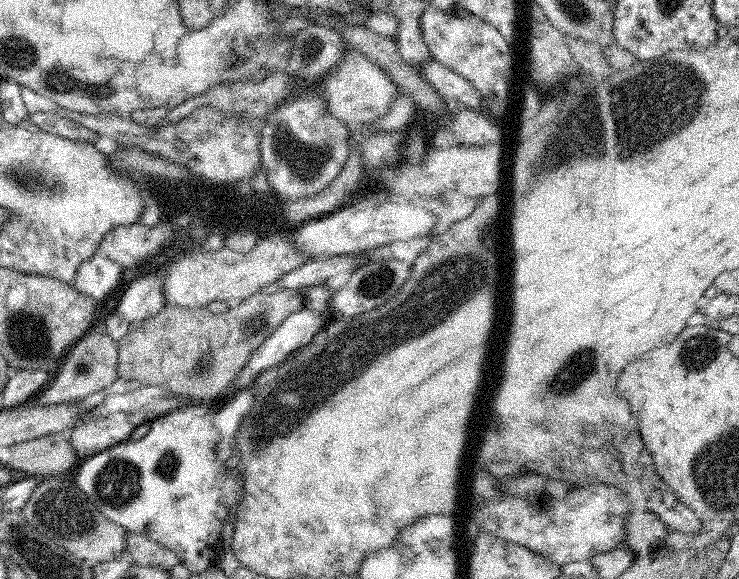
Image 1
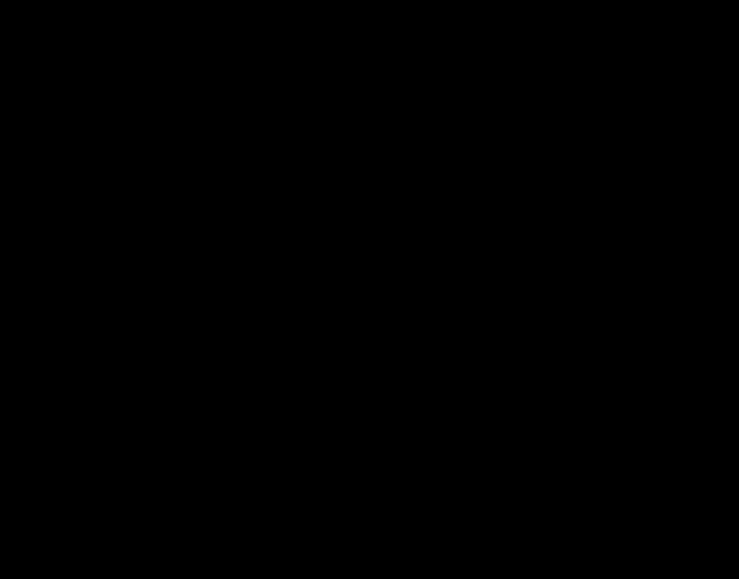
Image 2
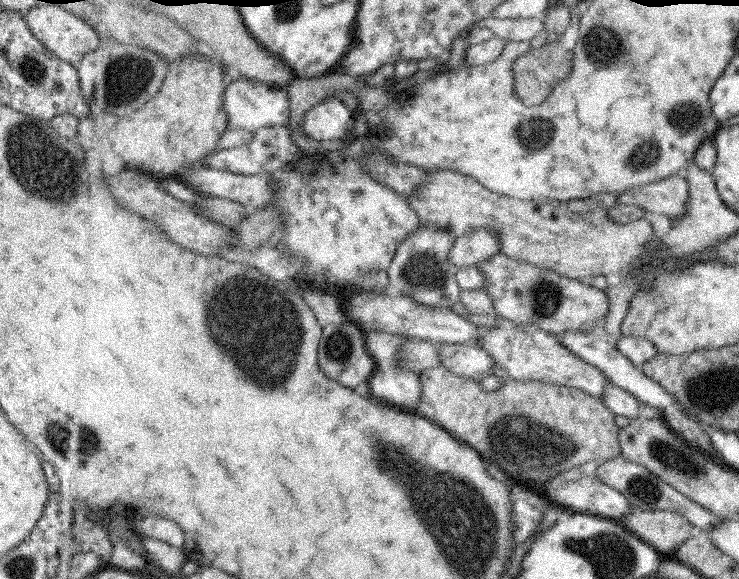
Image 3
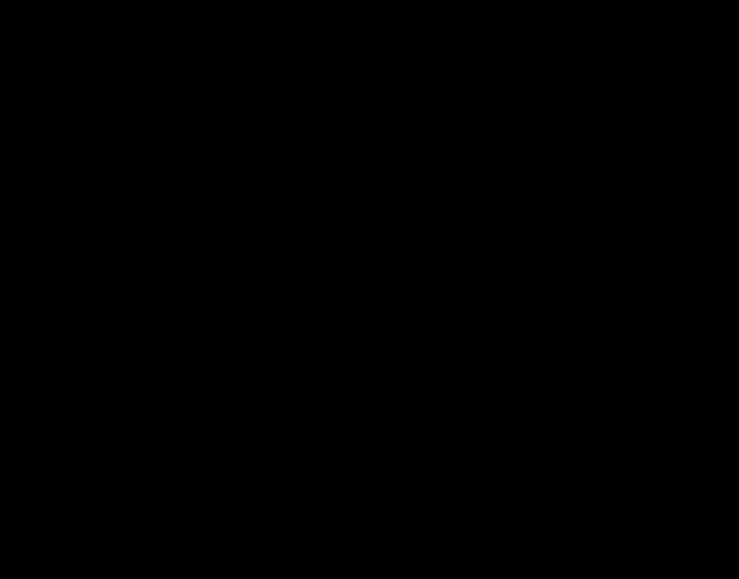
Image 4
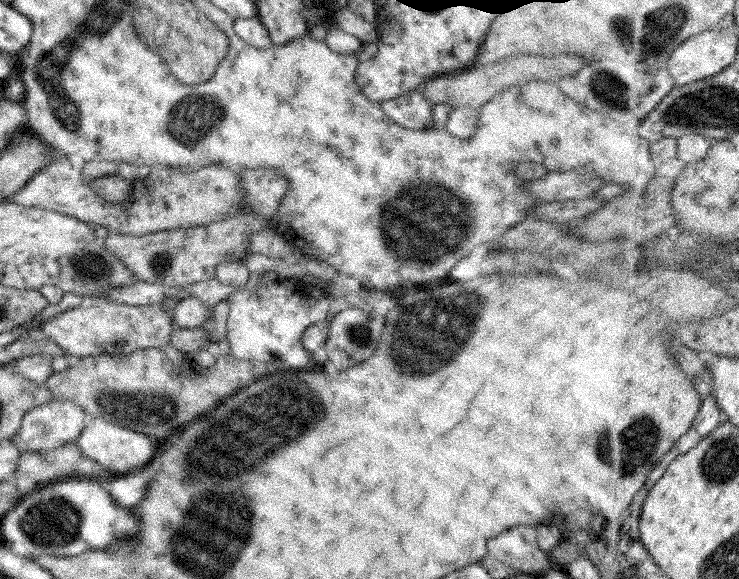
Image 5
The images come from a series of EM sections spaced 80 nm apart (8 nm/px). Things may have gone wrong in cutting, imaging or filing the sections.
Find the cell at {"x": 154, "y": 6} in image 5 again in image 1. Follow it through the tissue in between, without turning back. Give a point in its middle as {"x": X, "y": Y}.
{"x": 193, "y": 10}

